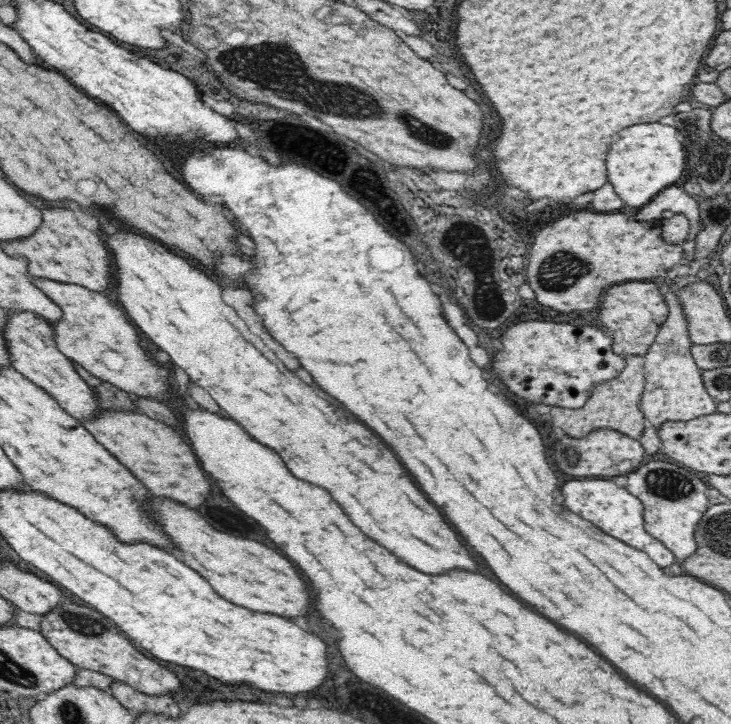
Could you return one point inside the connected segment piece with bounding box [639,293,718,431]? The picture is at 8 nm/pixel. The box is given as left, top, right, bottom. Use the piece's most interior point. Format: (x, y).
(674, 390)

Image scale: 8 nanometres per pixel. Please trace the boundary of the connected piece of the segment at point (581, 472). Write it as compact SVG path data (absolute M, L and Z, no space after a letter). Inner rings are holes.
M599 428L580 438L564 435L552 448L552 460L556 466L574 476L620 476L634 472L642 466L646 455L640 442L621 432Z

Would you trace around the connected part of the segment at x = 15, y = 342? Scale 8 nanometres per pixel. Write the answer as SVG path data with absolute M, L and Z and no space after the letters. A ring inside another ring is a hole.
M6 311L7 323L3 337L11 366L36 386L45 390L70 415L78 420L91 419L100 408L92 398L92 390L78 374L72 360L56 346L50 322L30 311Z

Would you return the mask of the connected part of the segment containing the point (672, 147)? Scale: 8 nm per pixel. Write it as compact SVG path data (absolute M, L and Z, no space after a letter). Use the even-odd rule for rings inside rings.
M659 122L636 124L618 132L618 138L612 142L608 152L606 166L610 184L626 208L643 207L682 176L686 154L677 136L676 128Z

